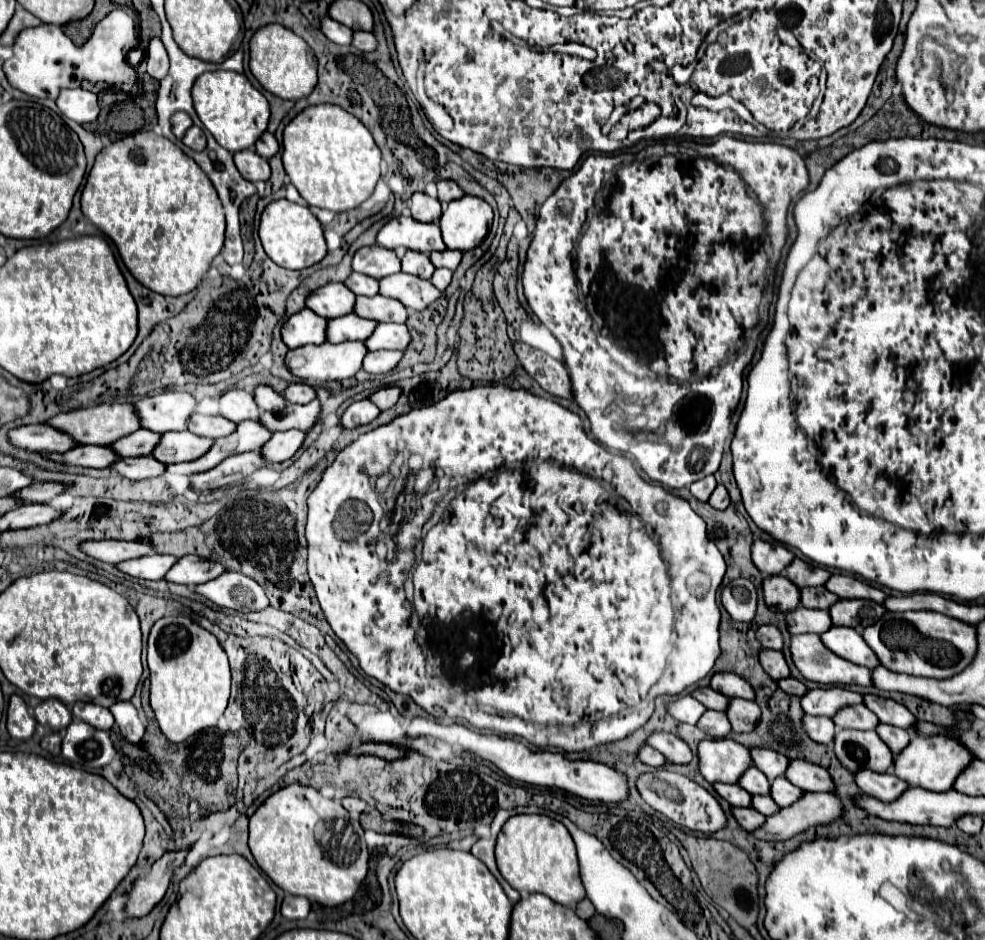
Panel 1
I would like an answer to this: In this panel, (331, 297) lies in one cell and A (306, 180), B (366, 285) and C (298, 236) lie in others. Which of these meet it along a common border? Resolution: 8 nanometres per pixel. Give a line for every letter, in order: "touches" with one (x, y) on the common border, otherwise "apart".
A: apart
B: touches (349, 289)
C: apart

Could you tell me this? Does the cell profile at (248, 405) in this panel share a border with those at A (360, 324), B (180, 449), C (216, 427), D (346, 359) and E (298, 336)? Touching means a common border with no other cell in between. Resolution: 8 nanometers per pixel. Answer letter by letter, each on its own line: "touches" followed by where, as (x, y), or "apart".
A: apart
B: apart
C: touches (229, 419)
D: apart
E: apart

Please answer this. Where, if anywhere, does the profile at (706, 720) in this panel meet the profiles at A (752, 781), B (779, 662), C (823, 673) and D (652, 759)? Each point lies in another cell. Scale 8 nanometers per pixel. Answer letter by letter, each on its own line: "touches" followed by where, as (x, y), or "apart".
A: apart
B: apart
C: apart
D: apart

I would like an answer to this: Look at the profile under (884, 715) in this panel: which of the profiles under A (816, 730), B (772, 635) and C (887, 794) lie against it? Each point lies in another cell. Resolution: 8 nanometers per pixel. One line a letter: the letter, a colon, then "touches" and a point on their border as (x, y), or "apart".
A: apart
B: apart
C: apart

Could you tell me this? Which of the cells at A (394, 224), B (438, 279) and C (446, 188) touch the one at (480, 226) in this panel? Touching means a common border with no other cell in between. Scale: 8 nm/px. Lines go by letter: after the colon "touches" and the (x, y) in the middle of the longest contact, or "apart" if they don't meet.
A: touches (441, 236)
B: apart
C: touches (453, 200)

